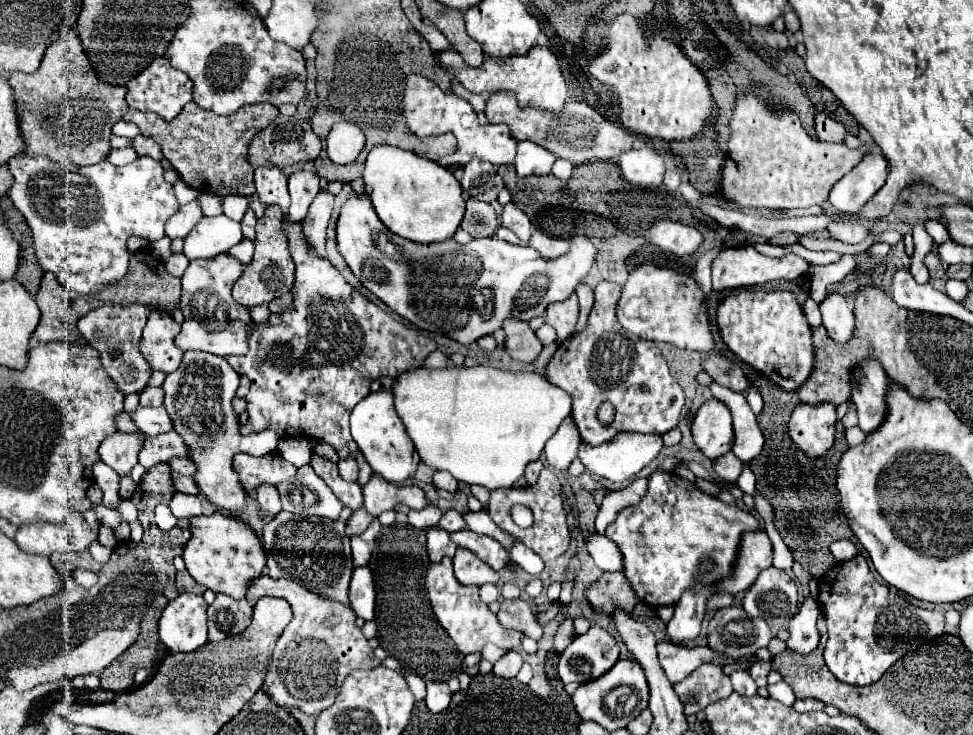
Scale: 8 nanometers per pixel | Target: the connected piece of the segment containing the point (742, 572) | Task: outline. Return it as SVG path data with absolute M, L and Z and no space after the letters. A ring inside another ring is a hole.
M750 531L740 537L738 557L734 561L732 573L720 585L720 591L728 593L742 593L746 591L756 577L772 565L772 543L764 531Z

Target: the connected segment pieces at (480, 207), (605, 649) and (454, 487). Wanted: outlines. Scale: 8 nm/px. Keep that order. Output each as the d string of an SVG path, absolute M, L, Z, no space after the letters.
M468 199L466 213L462 219L462 229L474 237L488 237L496 229L496 211L490 203Z
M592 625L588 629L588 633L578 635L566 647L566 651L560 655L560 663L558 663L560 679L562 679L562 683L574 683L574 681L586 683L588 681L584 675L578 673L578 669L574 665L576 659L590 663L592 677L598 679L614 667L614 663L618 661L618 655L620 655L620 647L616 643L616 639L606 629Z
M436 471L434 473L434 485L438 489L446 489L450 493L456 493L458 491L458 481L448 471Z

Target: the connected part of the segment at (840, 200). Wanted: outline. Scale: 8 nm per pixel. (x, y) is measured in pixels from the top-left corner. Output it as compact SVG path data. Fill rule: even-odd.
M864 155L860 165L846 173L830 191L830 203L842 213L858 211L884 183L888 163L884 155Z

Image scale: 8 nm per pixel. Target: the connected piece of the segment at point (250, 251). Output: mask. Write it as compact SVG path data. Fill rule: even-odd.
M242 239L240 243L236 243L236 245L228 251L228 255L236 257L242 265L248 265L248 263L252 261L252 255L254 255L254 243L252 243L250 239Z

